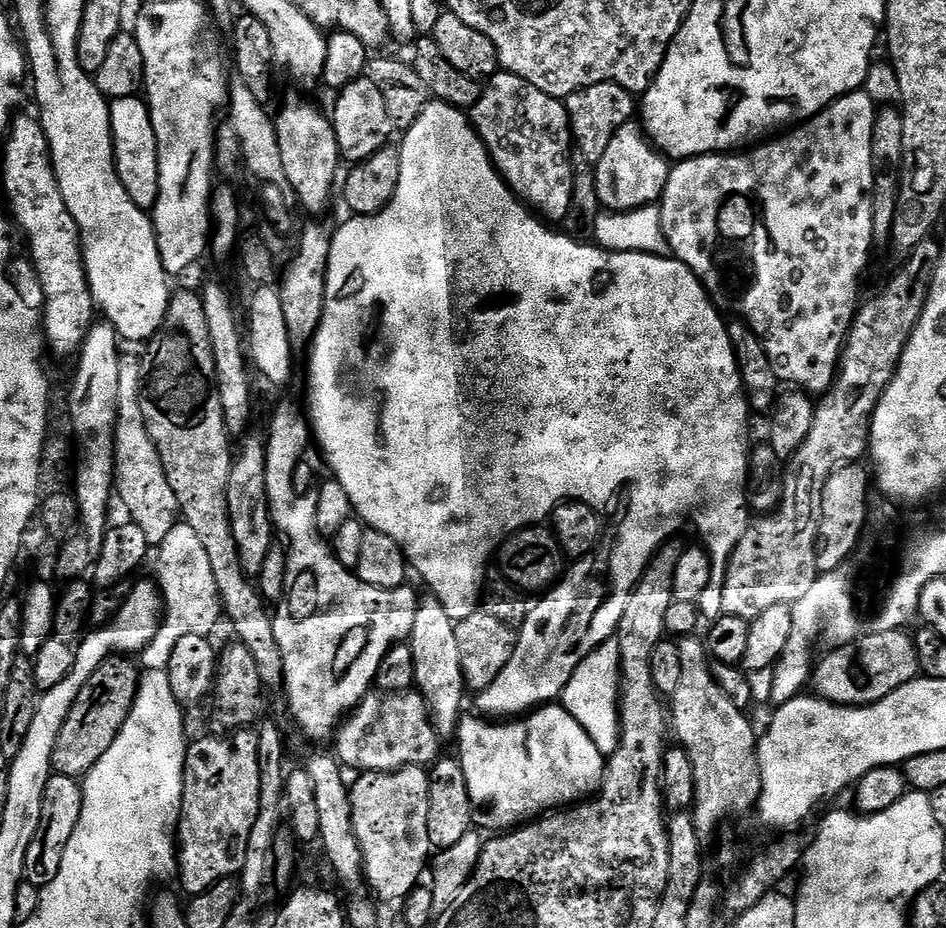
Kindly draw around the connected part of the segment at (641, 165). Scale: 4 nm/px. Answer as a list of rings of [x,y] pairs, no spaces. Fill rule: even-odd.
[[[639,123],[623,124],[614,133],[610,146],[594,166],[596,193],[601,209],[610,212],[629,212],[655,205],[664,196],[670,161],[648,138]]]

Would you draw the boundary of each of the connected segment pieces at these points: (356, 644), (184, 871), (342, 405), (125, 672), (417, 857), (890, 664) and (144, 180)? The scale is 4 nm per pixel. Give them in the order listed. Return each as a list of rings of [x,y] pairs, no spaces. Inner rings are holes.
[[[304,494],[290,510],[282,513],[282,518],[274,521],[277,529],[284,528],[292,545],[287,545],[286,548],[288,553],[286,586],[284,597],[275,605],[272,625],[274,638],[278,638],[278,650],[282,650],[284,667],[282,692],[283,695],[288,695],[288,708],[292,711],[301,734],[308,740],[331,741],[338,731],[338,721],[347,717],[352,709],[358,707],[361,700],[369,695],[370,689],[376,683],[378,666],[382,666],[382,658],[386,658],[386,654],[394,645],[411,637],[418,595],[416,596],[411,586],[390,590],[381,588],[362,590],[355,579],[343,580],[346,569],[338,563],[331,547],[317,532],[315,513],[315,495]]]
[[[237,730],[231,734],[207,734],[188,745],[184,763],[184,793],[180,807],[178,829],[178,881],[189,897],[202,894],[214,882],[235,877],[246,862],[247,843],[259,808],[259,738],[252,730]]]
[[[429,102],[426,110],[422,110],[422,114],[418,118],[418,122],[414,122],[414,126],[410,126],[403,133],[404,144],[399,145],[400,149],[400,177],[398,178],[398,186],[394,190],[394,198],[380,212],[374,216],[357,216],[353,215],[352,220],[348,220],[340,229],[335,229],[332,237],[332,258],[328,261],[328,277],[326,278],[326,294],[324,295],[324,313],[322,320],[316,330],[316,336],[312,339],[308,356],[308,408],[306,404],[306,419],[310,425],[311,435],[314,437],[314,444],[320,447],[320,452],[324,455],[324,460],[328,463],[331,475],[342,486],[342,490],[346,490],[346,498],[350,498],[352,503],[352,511],[371,531],[386,534],[386,538],[394,538],[399,540],[400,548],[404,552],[404,558],[408,561],[411,571],[416,572],[422,579],[428,583],[427,591],[435,596],[438,602],[442,602],[442,606],[446,610],[446,614],[450,614],[453,622],[459,622],[470,618],[470,614],[478,611],[482,604],[482,593],[484,588],[484,571],[488,568],[488,559],[497,555],[501,544],[510,536],[515,536],[517,532],[539,525],[541,522],[547,521],[555,512],[558,504],[565,502],[579,502],[590,506],[598,514],[604,514],[607,510],[612,515],[612,520],[616,525],[612,528],[612,533],[607,533],[606,538],[601,539],[600,543],[588,553],[587,556],[581,556],[575,561],[576,564],[567,569],[561,575],[558,583],[547,589],[539,597],[540,600],[531,605],[528,610],[528,616],[524,623],[519,625],[518,635],[516,637],[516,645],[514,646],[514,654],[510,654],[510,662],[506,662],[506,666],[502,666],[502,674],[498,674],[498,678],[494,678],[494,682],[490,682],[490,686],[486,686],[486,690],[482,690],[475,697],[477,713],[483,714],[488,718],[520,718],[525,714],[545,705],[559,701],[564,695],[564,688],[570,682],[570,678],[574,674],[574,670],[578,670],[580,663],[584,661],[588,655],[594,650],[598,650],[598,646],[602,646],[607,640],[613,639],[616,634],[618,622],[622,622],[622,610],[626,606],[626,602],[630,598],[630,594],[634,590],[634,586],[639,582],[641,574],[644,573],[644,567],[652,561],[652,555],[660,549],[660,545],[673,539],[677,535],[676,531],[687,522],[692,516],[692,511],[696,511],[696,528],[700,531],[699,543],[708,551],[708,555],[712,557],[712,578],[713,581],[723,581],[730,558],[734,554],[734,550],[738,546],[738,542],[742,538],[742,534],[747,530],[750,523],[750,509],[748,507],[748,453],[750,451],[750,443],[748,444],[748,416],[750,417],[750,409],[748,407],[748,399],[744,396],[744,387],[740,381],[740,371],[736,365],[736,355],[732,349],[732,343],[728,337],[728,325],[725,317],[722,315],[721,309],[717,307],[711,296],[708,295],[706,289],[700,285],[700,279],[687,268],[687,266],[678,259],[669,258],[668,256],[651,256],[650,254],[642,254],[641,252],[607,252],[604,248],[597,246],[592,242],[581,242],[572,239],[571,235],[555,232],[555,227],[549,226],[539,215],[533,214],[528,205],[517,200],[516,195],[512,193],[512,189],[504,183],[503,178],[496,167],[492,164],[492,160],[488,157],[488,152],[484,149],[484,144],[480,140],[475,128],[472,127],[469,117],[465,115],[461,109],[452,108],[448,104],[439,102]],[[624,536],[632,536],[632,545],[624,540]]]
[[[109,658],[102,666],[98,666],[98,670],[94,670],[86,686],[82,686],[62,726],[62,734],[58,734],[52,767],[59,775],[84,777],[98,762],[98,758],[102,758],[102,754],[114,746],[114,738],[118,738],[134,706],[141,675],[137,661],[132,658]]]
[[[411,764],[393,772],[365,772],[355,778],[356,784],[354,780],[350,788],[352,821],[362,850],[367,887],[377,901],[403,902],[421,883],[420,875],[427,864],[429,867],[434,852],[426,822],[430,810],[428,772],[419,764]]]
[[[903,629],[871,631],[854,643],[835,647],[821,663],[815,665],[810,676],[813,695],[833,704],[872,704],[899,686],[919,677],[920,663],[915,639]]]
[[[139,95],[120,97],[110,104],[112,123],[112,149],[116,155],[116,169],[126,194],[134,206],[151,210],[158,198],[158,146],[154,138],[154,126],[148,113],[148,105]]]

